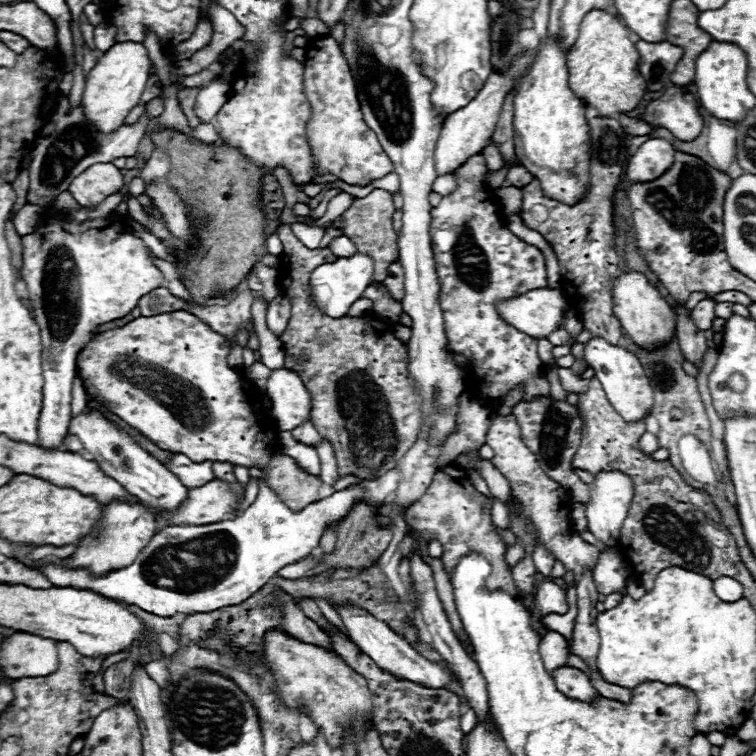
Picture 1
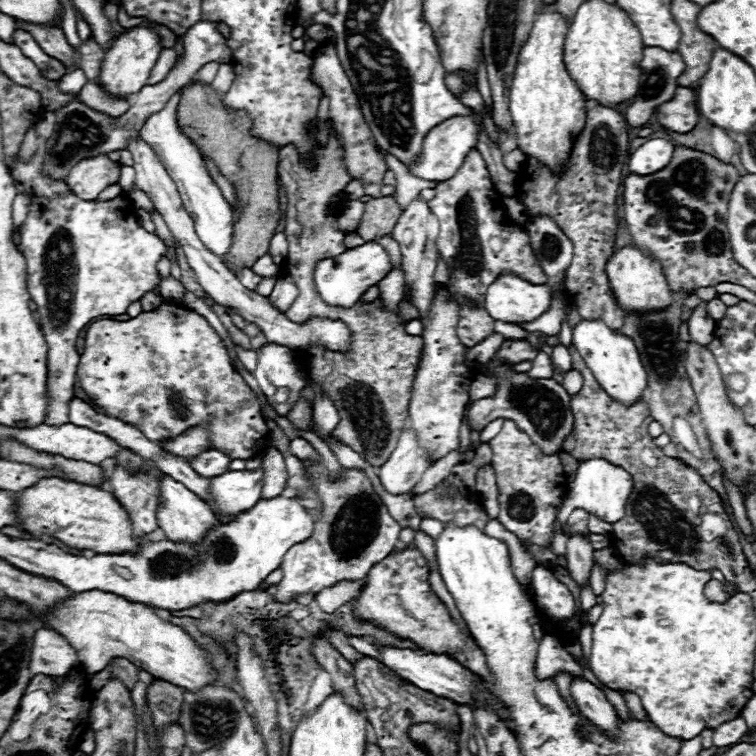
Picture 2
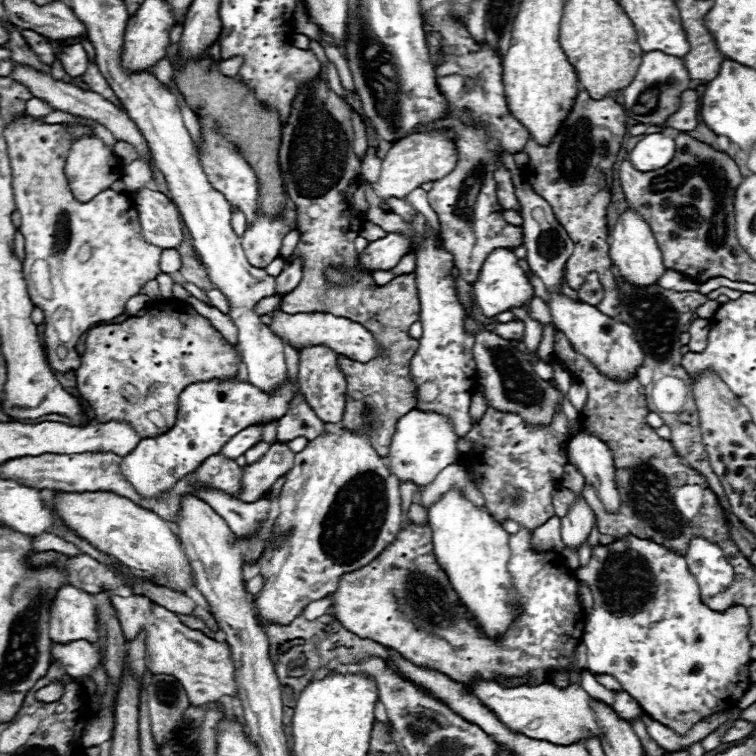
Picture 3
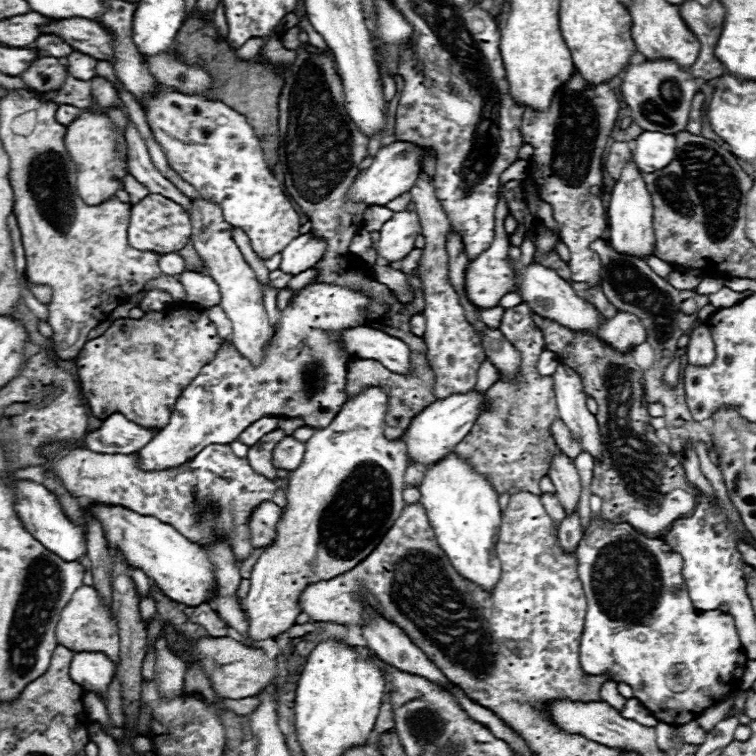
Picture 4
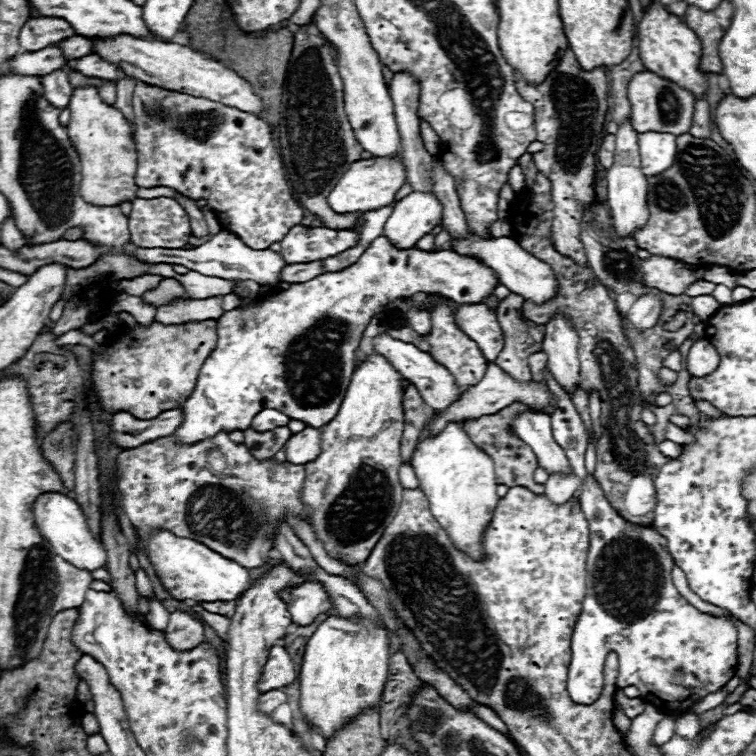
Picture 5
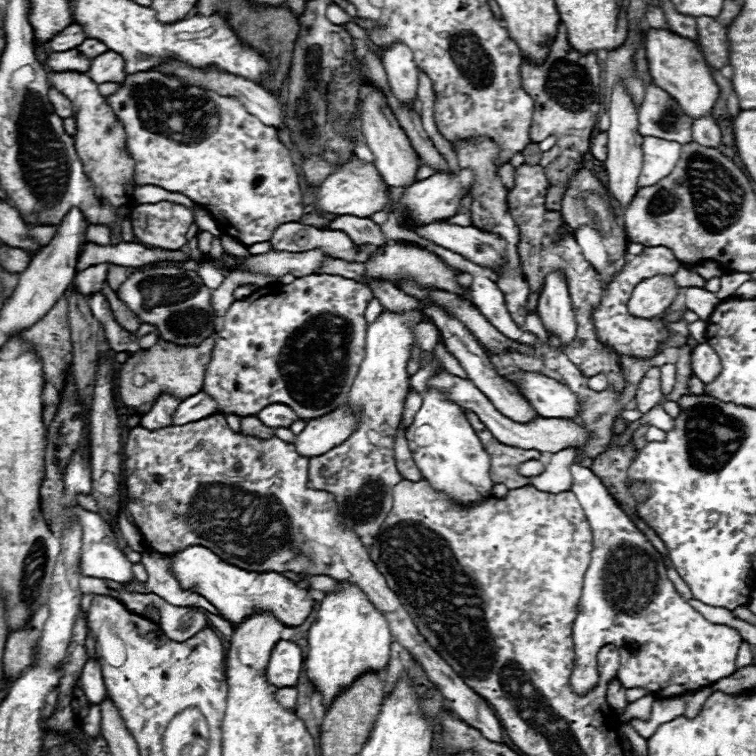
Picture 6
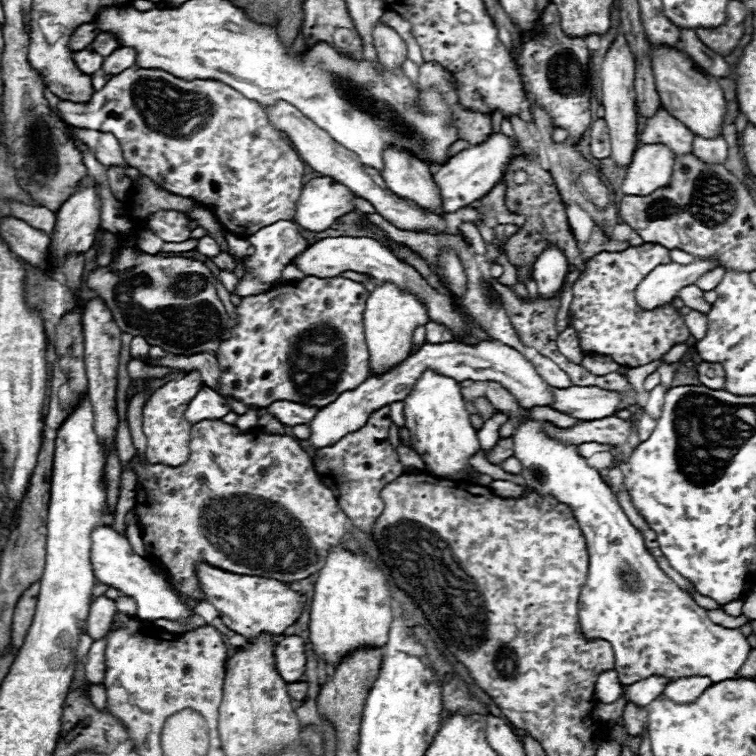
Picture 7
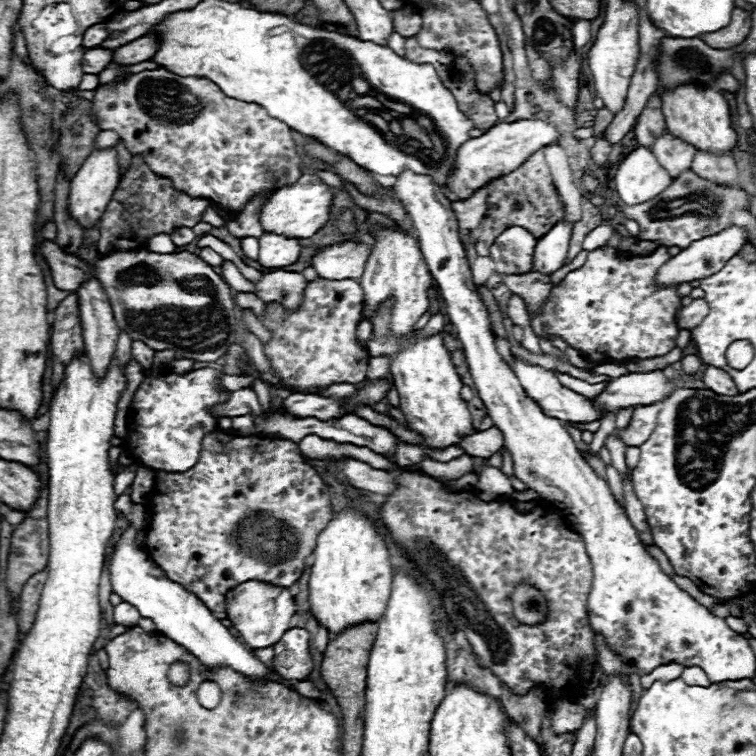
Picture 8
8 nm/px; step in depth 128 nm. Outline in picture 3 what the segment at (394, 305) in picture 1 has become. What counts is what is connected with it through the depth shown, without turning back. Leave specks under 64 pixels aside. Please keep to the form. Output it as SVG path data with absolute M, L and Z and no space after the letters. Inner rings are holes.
M410 252L410 254L406 254L398 264L396 264L396 268L392 270L396 276L400 276L400 274L410 274L414 270L414 252Z

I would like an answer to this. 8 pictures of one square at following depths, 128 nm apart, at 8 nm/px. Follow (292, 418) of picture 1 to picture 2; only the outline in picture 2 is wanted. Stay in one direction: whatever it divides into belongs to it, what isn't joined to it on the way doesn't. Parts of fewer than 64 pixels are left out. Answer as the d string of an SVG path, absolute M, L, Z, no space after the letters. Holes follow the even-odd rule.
M264 344L256 352L254 378L278 416L286 416L298 392L306 386L306 376L296 352L280 344Z

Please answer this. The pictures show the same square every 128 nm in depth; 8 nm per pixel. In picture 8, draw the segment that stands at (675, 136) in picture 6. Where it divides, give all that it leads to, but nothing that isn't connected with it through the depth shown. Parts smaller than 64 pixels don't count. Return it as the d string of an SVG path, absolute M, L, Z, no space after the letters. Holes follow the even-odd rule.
M662 134L656 140L652 152L654 152L658 164L662 164L662 168L666 168L666 172L672 180L676 180L686 168L690 168L694 154L696 154L696 150L692 146L676 140L670 134Z

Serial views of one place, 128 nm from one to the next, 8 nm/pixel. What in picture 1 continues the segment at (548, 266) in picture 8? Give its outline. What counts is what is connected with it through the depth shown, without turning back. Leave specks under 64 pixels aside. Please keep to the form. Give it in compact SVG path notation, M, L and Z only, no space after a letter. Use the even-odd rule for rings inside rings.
M614 470L614 472L598 472L596 478L588 484L590 500L586 504L586 518L588 518L588 530L604 544L604 548L616 546L622 522L628 514L632 496L634 496L634 484L630 476Z

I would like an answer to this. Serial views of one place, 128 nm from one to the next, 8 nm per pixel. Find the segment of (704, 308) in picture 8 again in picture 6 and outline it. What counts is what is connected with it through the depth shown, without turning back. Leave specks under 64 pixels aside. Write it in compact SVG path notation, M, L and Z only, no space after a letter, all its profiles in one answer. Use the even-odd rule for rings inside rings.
M696 320L696 322L688 324L688 330L690 330L690 336L692 336L698 344L706 342L706 322L704 322L704 320Z

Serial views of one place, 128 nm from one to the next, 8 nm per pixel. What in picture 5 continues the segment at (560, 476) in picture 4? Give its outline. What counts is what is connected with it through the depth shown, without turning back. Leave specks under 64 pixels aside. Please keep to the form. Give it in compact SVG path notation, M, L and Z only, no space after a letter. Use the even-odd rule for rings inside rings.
M522 412L514 418L516 434L534 450L538 464L548 472L572 472L564 450L554 442L550 416L544 412Z

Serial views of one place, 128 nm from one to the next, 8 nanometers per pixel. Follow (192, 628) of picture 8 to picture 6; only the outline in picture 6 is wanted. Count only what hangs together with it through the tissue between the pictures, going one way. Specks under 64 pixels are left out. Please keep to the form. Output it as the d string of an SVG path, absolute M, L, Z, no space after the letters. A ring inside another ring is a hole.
M74 508L74 514L80 516L84 534L82 534L82 574L90 578L104 578L116 582L130 582L132 562L122 554L118 538L112 528L94 512L84 508Z

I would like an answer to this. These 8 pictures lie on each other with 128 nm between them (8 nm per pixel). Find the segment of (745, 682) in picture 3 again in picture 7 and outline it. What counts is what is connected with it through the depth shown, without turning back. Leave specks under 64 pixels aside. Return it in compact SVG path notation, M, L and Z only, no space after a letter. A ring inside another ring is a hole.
M486 382L486 400L498 408L498 412L506 414L508 420L518 420L518 426L512 434L514 440L514 458L522 464L522 472L518 476L524 478L526 486L534 492L542 492L542 496L554 496L558 502L566 504L582 530L582 536L586 538L586 548L590 556L590 568L588 578L580 594L580 628L586 638L602 638L610 642L614 656L616 656L616 672L622 684L632 684L642 678L648 678L652 674L662 674L666 678L682 678L682 676L708 676L712 682L722 682L738 676L738 670L744 666L750 644L746 636L738 628L724 628L720 624L714 624L708 618L708 610L698 606L688 592L678 588L658 566L654 556L648 552L644 544L644 536L638 528L630 524L626 518L622 506L618 504L616 494L612 488L604 482L604 478L586 464L586 458L578 454L576 444L562 444L554 438L550 438L542 430L540 420L524 420L522 414L526 412L514 394L506 390L498 382Z

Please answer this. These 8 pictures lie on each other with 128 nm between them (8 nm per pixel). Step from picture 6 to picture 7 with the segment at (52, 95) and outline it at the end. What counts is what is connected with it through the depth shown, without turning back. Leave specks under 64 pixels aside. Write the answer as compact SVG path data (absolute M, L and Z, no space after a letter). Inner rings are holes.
M128 68L112 76L104 90L94 92L88 104L60 100L58 110L62 120L70 126L114 134L128 166L140 170L160 188L200 202L216 216L222 228L236 236L248 238L264 226L278 220L290 220L294 214L294 202L302 190L302 158L282 136L282 130L268 122L268 116L258 102L244 98L222 82L182 80L164 70Z

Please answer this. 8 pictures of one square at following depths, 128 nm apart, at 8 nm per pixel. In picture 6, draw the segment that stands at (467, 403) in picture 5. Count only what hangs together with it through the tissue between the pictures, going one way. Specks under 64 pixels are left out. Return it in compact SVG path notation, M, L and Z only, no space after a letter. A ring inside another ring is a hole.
M514 372L514 374L510 374L508 376L510 378L510 382L514 384L514 386L518 386L520 390L522 390L522 394L524 394L524 398L534 406L534 410L540 414L540 416L544 416L544 418L578 418L580 414L582 414L582 402L578 400L578 396L570 390L570 388L566 388L564 384L560 384L560 382L556 382L556 380L552 380L552 378L548 378L548 376L542 376L542 374L524 374L524 376L520 376L518 372Z

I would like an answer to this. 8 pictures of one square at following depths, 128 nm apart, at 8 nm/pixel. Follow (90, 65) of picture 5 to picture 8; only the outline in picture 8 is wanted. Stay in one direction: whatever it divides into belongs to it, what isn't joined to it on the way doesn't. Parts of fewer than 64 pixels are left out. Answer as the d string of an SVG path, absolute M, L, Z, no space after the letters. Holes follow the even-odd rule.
M156 34L140 36L138 40L118 48L114 52L112 62L116 62L116 64L138 64L144 60L150 60L158 52L158 46L160 46L160 40Z

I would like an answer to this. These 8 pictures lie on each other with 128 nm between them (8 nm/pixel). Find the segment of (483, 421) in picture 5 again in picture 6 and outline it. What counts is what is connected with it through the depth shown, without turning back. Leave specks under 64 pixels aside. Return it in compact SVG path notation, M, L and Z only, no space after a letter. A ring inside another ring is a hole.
M468 412L466 418L468 418L470 426L474 428L474 432L478 434L478 438L482 440L482 444L484 444L488 456L490 456L492 482L506 484L510 490L526 486L528 478L520 476L516 466L526 462L526 460L540 458L540 452L526 452L526 450L520 450L520 448L514 448L514 446L506 446L506 444L498 442L494 436L488 436L488 430L482 428L482 422L478 420L476 414Z

